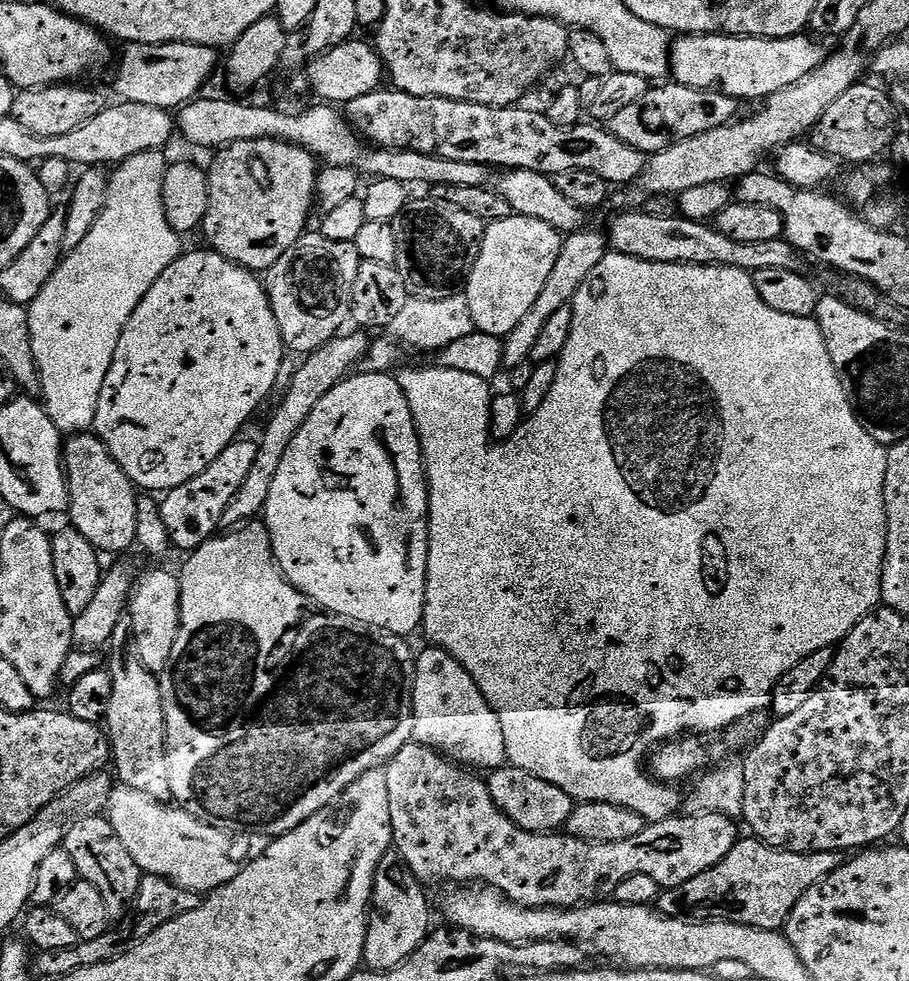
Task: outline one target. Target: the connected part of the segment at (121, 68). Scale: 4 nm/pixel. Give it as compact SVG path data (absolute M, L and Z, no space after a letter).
M190 42L165 44L128 44L116 68L116 92L130 104L183 106L197 99L204 83L216 72L217 49Z

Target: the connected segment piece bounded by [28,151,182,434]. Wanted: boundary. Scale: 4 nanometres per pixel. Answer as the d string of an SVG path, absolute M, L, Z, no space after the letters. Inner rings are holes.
M163 151L143 152L115 165L108 182L108 197L106 198L105 206L101 210L97 221L94 222L93 228L85 240L77 243L60 261L58 270L54 270L50 282L46 282L46 286L40 291L36 301L28 308L34 358L40 371L40 387L42 389L42 397L44 396L45 400L43 400L43 403L48 409L48 417L52 419L54 426L62 434L84 434L95 425L98 398L102 394L102 386L106 382L106 374L110 370L110 362L114 362L114 350L118 350L118 338L122 338L122 330L126 326L126 322L130 322L130 314L134 314L134 310L138 310L138 302L142 302L142 298L146 298L150 286L154 286L154 282L158 282L162 270L166 270L166 266L170 266L182 254L182 247L180 248L181 233L176 232L170 226L170 222L166 218L164 203L162 202L162 182L164 181L166 167L164 155Z

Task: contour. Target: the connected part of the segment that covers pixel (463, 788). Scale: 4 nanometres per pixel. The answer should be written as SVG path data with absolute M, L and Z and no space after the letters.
M415 742L402 746L402 750L398 750L398 754L394 759L388 761L386 765L386 790L390 794L392 842L395 851L399 852L400 857L408 864L408 869L421 882L429 882L428 880L453 880L456 886L487 886L489 888L496 888L507 900L511 900L513 904L520 904L523 908L579 908L585 902L604 902L609 898L615 897L616 888L619 884L626 878L634 878L634 874L646 874L646 878L654 878L654 882L658 882L661 889L664 890L681 888L683 884L690 882L698 874L718 866L718 862L722 862L722 858L726 858L730 854L730 850L738 839L738 833L736 833L737 821L720 813L705 814L701 817L688 817L683 814L677 814L670 820L657 820L649 823L642 830L642 834L638 834L634 838L619 840L613 844L588 843L585 840L577 840L567 834L527 832L519 828L514 822L510 822L510 818L506 818L506 814L502 814L502 810L498 810L494 798L490 798L490 790L487 783L481 777L479 780L476 776L479 775L473 774L467 767L449 760L448 757L441 756L436 749L427 748L425 744Z

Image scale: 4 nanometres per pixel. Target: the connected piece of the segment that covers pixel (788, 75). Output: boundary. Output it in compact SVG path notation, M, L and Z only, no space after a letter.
M680 34L670 44L670 76L673 81L682 86L691 88L709 88L715 92L724 92L733 96L735 100L747 102L747 100L767 101L778 90L786 90L786 86L794 86L806 74L818 70L818 66L824 63L826 51L811 35L801 34L787 36L786 38L774 38L773 36L725 36L723 34Z

